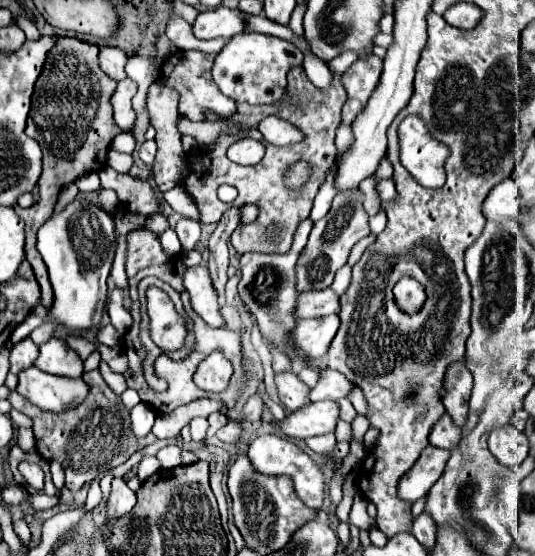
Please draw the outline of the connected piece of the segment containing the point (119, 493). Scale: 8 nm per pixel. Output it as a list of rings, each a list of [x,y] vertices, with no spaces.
[[[114,478],[112,494],[108,500],[108,508],[110,508],[108,520],[116,520],[116,518],[128,514],[134,508],[134,504],[136,504],[136,494],[126,486],[124,478]]]

